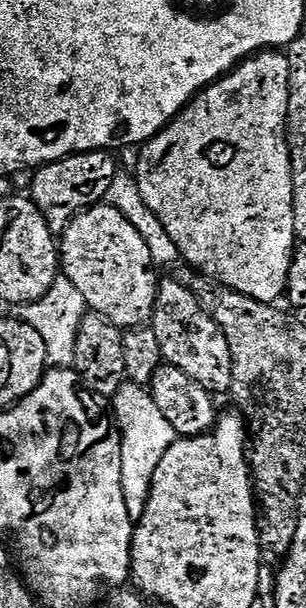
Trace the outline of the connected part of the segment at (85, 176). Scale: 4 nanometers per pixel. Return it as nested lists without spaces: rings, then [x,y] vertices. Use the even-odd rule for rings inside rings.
[[[110,150],[84,151],[82,155],[66,155],[52,163],[44,163],[31,179],[31,204],[50,224],[52,232],[62,233],[68,223],[88,207],[96,206],[106,196],[117,172],[115,159]],[[100,198],[100,199],[99,199]]]

